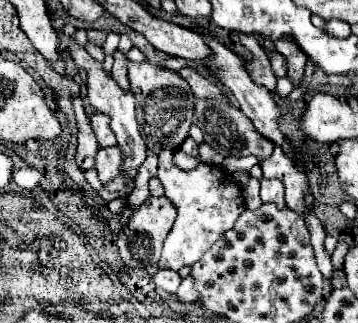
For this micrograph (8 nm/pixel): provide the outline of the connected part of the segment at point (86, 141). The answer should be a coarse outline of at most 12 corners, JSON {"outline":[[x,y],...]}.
{"outline":[[74,100],[78,118],[76,162],[94,168],[98,144],[82,100]]}

